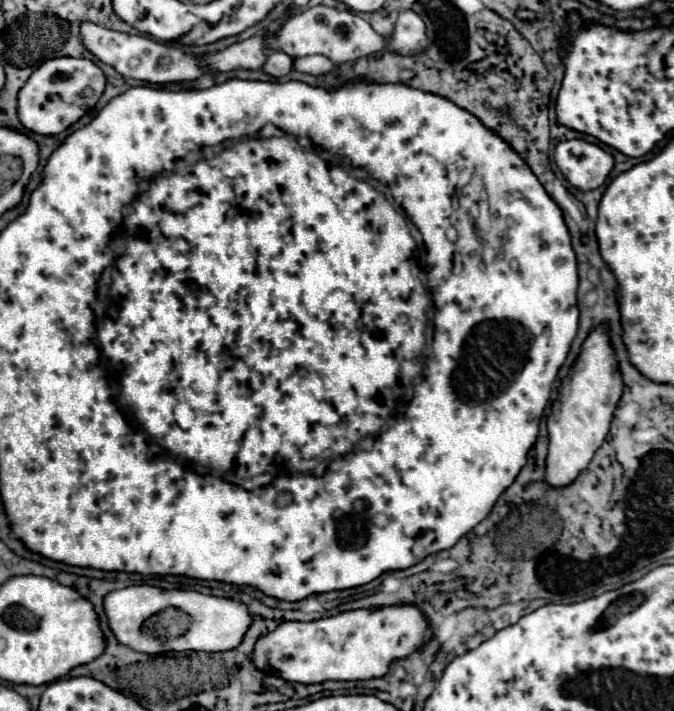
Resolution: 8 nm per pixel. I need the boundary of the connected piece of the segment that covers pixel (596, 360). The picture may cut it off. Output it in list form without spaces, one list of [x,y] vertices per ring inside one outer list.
[[[598,327],[588,335],[582,345],[582,353],[570,369],[570,375],[562,379],[560,395],[552,405],[552,413],[548,419],[550,447],[546,457],[546,483],[550,487],[566,487],[570,485],[580,471],[588,467],[596,449],[608,435],[612,413],[620,401],[622,393],[622,377],[616,369],[616,355],[612,353],[610,339],[604,327]]]

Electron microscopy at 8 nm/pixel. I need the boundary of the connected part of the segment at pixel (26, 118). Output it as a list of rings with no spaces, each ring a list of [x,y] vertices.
[[[48,59],[42,63],[18,91],[18,119],[20,123],[40,135],[58,135],[84,117],[100,99],[106,77],[90,59]]]

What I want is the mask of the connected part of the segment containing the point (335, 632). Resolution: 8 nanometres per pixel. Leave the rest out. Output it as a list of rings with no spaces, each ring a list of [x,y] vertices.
[[[390,605],[384,609],[356,609],[324,617],[318,621],[298,623],[286,621],[272,633],[258,637],[252,663],[262,673],[274,669],[276,677],[290,683],[322,683],[322,681],[356,681],[384,677],[394,659],[410,655],[430,639],[430,627],[412,605]]]

